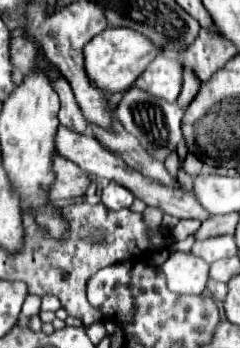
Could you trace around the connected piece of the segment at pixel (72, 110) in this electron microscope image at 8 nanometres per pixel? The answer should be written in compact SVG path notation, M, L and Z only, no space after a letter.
M56 78L54 80L54 90L58 90L58 96L60 96L60 112L58 112L58 120L62 126L74 130L74 132L80 132L80 134L86 134L88 132L88 124L74 100L74 94L72 94L72 88L70 84L64 80L64 78Z

